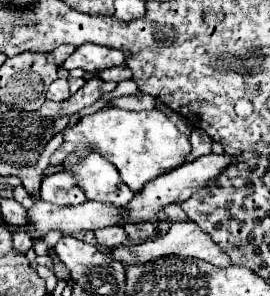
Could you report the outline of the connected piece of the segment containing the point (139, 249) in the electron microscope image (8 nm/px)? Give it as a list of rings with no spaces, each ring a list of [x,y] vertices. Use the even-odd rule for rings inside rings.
[[[176,222],[160,238],[152,238],[152,240],[146,240],[142,244],[120,246],[120,248],[112,250],[112,258],[118,262],[124,262],[124,264],[144,264],[144,262],[156,260],[160,256],[170,256],[170,254],[200,258],[200,260],[206,260],[218,268],[228,268],[232,264],[232,260],[228,260],[228,254],[224,254],[224,250],[220,250],[220,246],[216,246],[216,242],[212,242],[212,238],[208,238],[208,234],[204,234],[204,230],[200,230],[200,226],[196,226],[194,222],[182,222],[182,224]]]

